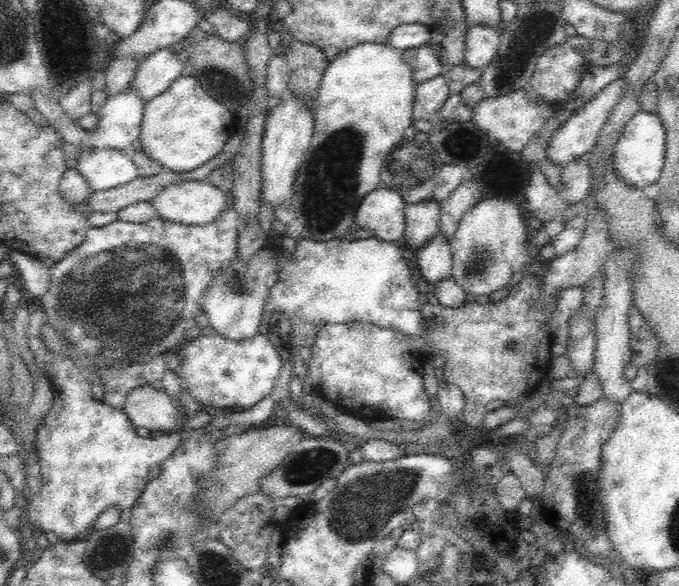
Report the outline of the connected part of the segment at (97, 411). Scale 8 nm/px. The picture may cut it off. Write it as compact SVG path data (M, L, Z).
M226 206L226 208L216 218L212 219L212 222L207 222L203 225L185 225L178 222L170 222L164 220L158 216L152 217L143 223L124 222L120 219L116 219L114 222L107 224L106 226L100 226L89 228L84 237L84 242L80 243L72 253L69 253L64 259L56 263L50 268L50 291L42 299L42 306L46 315L48 315L48 321L50 326L54 327L58 334L60 334L64 343L68 346L65 354L57 354L53 352L54 360L52 360L52 367L54 372L50 374L50 380L52 381L52 387L54 387L55 400L50 412L36 429L36 451L38 455L38 462L40 463L40 474L42 479L42 486L40 490L33 495L26 496L22 500L22 507L24 514L28 516L29 522L32 524L32 528L36 533L54 532L58 538L62 541L82 540L91 534L94 530L94 522L96 518L104 512L105 509L116 506L124 512L124 510L131 510L132 506L142 491L148 484L148 470L153 464L162 464L174 450L178 448L178 445L182 442L182 429L177 427L171 431L165 432L165 434L159 437L142 437L134 431L135 426L130 422L128 416L122 410L116 410L113 407L103 401L94 400L91 393L91 381L90 367L94 364L98 366L107 366L108 364L120 364L131 365L134 363L148 362L154 355L167 354L168 352L176 351L187 340L184 334L186 331L194 327L196 324L194 317L202 312L202 300L204 300L204 286L212 280L212 276L216 274L219 269L232 266L232 262L236 260L238 256L238 227L241 223L240 215L238 211L232 206Z

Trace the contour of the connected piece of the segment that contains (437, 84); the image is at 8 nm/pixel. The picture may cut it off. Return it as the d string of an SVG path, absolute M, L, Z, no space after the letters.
M445 74L429 78L426 82L418 83L415 86L413 95L413 122L428 120L436 124L441 120L439 115L440 107L448 98L450 91L447 85L448 78Z

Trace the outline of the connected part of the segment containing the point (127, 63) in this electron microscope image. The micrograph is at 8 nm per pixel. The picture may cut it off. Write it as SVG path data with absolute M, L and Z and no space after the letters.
M114 58L110 60L108 69L103 72L106 77L104 92L107 98L130 90L129 84L136 76L138 61L135 58Z

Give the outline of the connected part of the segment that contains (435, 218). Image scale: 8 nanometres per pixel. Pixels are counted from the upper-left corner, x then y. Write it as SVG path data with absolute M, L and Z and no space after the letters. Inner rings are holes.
M431 198L407 205L403 238L412 246L412 250L420 250L438 234L440 217L441 203Z

